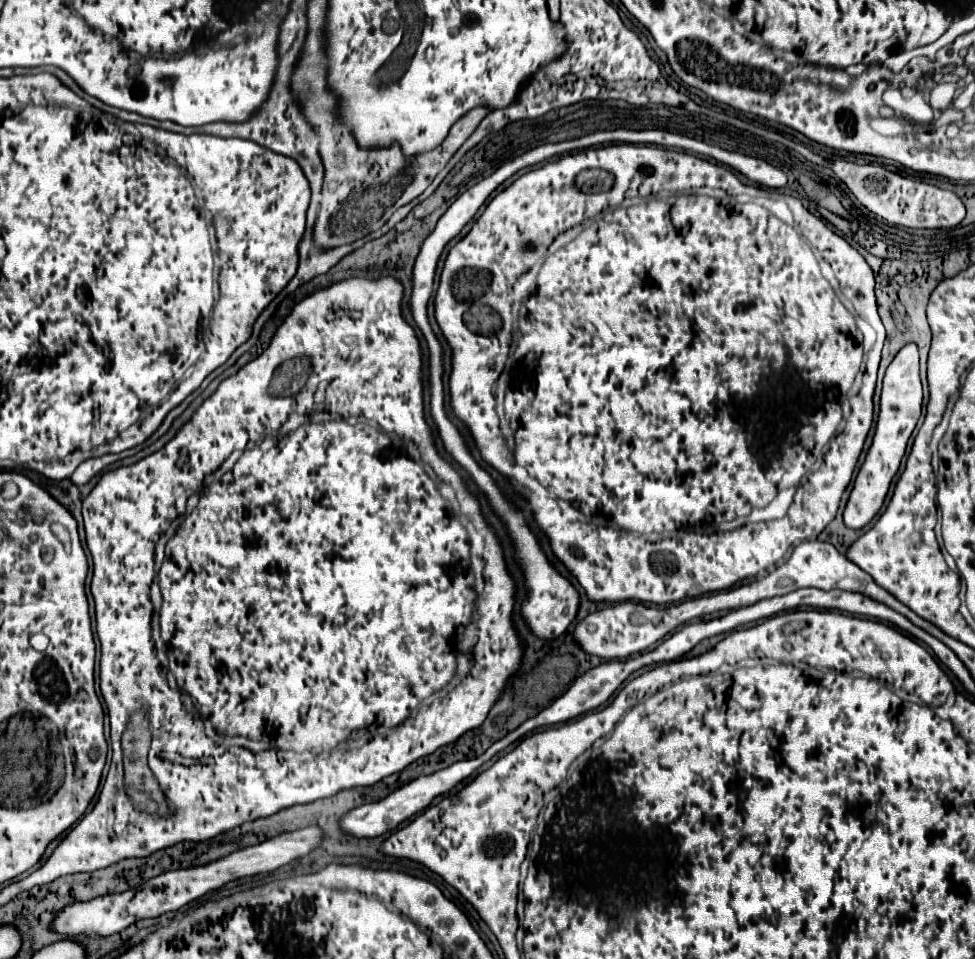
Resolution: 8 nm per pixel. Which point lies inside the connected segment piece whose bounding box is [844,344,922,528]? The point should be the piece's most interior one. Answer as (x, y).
(900, 406)

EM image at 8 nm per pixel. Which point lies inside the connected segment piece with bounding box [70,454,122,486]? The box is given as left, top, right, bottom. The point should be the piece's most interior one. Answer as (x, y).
(87, 470)

